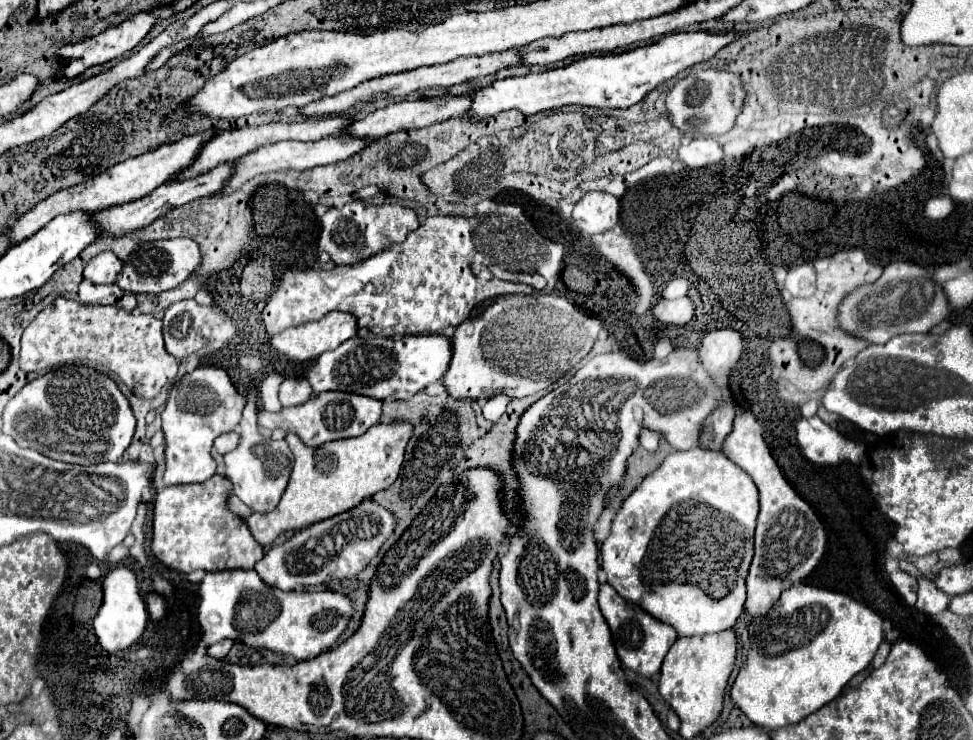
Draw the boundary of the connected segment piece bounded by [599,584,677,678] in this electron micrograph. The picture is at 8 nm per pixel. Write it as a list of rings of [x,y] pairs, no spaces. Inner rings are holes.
[[[601,584],[599,606],[601,606],[601,612],[613,634],[613,642],[615,642],[621,664],[625,668],[633,670],[635,674],[647,676],[647,678],[651,678],[655,672],[659,672],[667,650],[677,640],[677,632],[669,624],[655,620],[651,614],[645,614],[645,610],[641,610],[639,606],[623,600],[609,584]]]

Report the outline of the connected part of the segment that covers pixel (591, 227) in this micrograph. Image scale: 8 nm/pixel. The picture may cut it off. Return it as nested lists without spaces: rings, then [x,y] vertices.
[[[587,192],[575,204],[573,220],[583,234],[607,232],[619,222],[619,208],[619,198],[607,192]]]

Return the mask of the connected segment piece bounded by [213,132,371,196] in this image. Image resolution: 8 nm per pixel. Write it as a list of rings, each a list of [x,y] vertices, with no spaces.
[[[343,132],[337,136],[327,136],[321,138],[317,142],[277,142],[271,146],[263,146],[257,148],[255,152],[245,154],[241,160],[237,160],[233,166],[237,166],[237,170],[233,170],[233,178],[229,178],[229,182],[213,196],[225,196],[231,194],[235,190],[239,190],[247,180],[259,176],[259,174],[269,174],[269,172],[279,172],[279,170],[309,170],[309,168],[317,168],[317,166],[325,166],[325,164],[333,164],[339,160],[345,160],[349,156],[353,156],[355,152],[363,150],[371,140],[357,140],[357,138],[347,138]]]

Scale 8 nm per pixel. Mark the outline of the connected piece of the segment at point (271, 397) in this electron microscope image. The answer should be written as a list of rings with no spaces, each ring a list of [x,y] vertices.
[[[275,372],[269,374],[269,376],[263,380],[263,384],[261,384],[261,388],[259,388],[263,410],[269,410],[269,412],[281,412],[281,410],[283,410],[279,398],[277,398],[277,392],[279,392],[281,382],[283,382],[283,378],[281,378],[279,374],[275,374]]]

